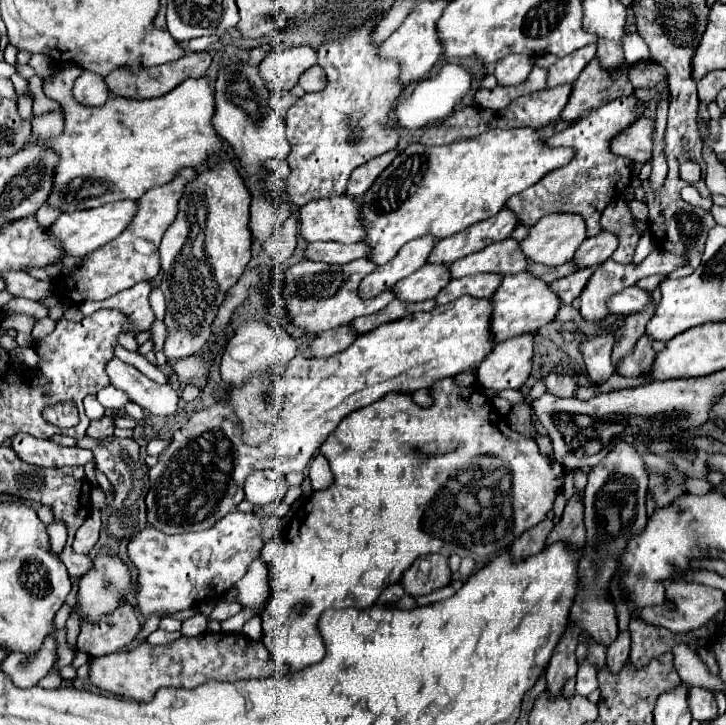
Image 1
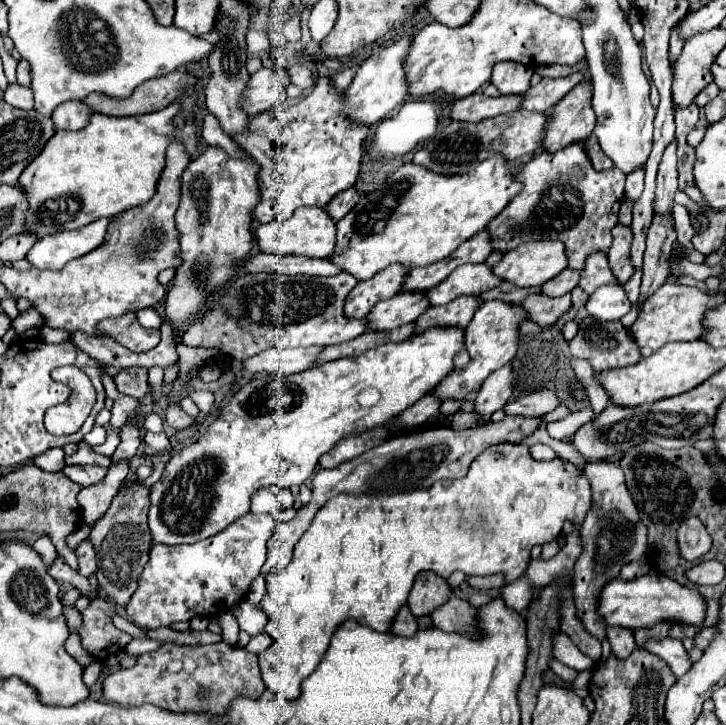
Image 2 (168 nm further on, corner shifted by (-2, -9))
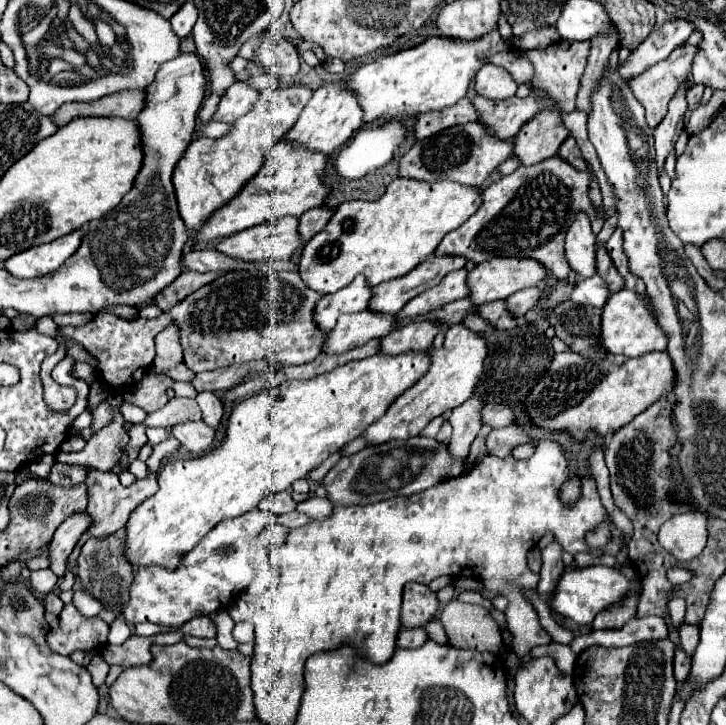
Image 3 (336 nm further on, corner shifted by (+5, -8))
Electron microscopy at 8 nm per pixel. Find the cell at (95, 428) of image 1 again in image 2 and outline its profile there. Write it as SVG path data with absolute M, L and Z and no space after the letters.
M80 443L80 449L72 455L66 457L66 463L74 463L74 465L100 465L100 467L110 467L110 457L104 457L100 453L96 453L88 443Z

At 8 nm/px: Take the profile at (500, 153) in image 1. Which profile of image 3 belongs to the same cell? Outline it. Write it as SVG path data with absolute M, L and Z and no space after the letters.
M397 178L379 200L339 204L327 226L305 244L299 276L311 290L323 296L349 286L357 274L363 274L369 286L401 278L419 266L423 258L431 256L445 234L477 212L477 206L481 206L479 196L477 188L447 180L429 184Z

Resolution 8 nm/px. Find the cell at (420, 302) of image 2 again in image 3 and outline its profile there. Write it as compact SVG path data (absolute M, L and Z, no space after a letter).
M363 310L357 314L345 314L337 320L337 326L327 334L323 342L323 354L343 354L347 350L359 348L373 338L381 338L393 330L397 316L373 314Z

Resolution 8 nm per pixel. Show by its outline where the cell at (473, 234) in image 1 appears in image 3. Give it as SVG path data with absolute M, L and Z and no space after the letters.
M429 256L425 262L421 262L413 272L383 282L381 286L375 286L369 300L369 310L381 312L381 314L397 314L411 298L417 294L433 288L443 280L445 274L453 270L461 270L465 266L465 258L459 256Z

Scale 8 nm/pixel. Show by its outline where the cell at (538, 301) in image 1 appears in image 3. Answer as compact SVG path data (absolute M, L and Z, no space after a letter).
M455 324L447 330L443 346L441 348L431 346L427 354L429 354L429 370L425 372L425 378L421 376L411 388L407 388L397 398L397 402L393 402L387 408L387 412L361 434L367 446L381 446L391 440L409 440L417 436L433 418L451 412L473 394L481 378L483 360L487 354L485 340L479 334L473 334L461 324Z

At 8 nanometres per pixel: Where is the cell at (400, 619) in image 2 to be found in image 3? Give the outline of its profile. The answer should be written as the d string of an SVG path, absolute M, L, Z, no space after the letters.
M401 628L397 646L399 648L419 648L429 640L425 628Z

